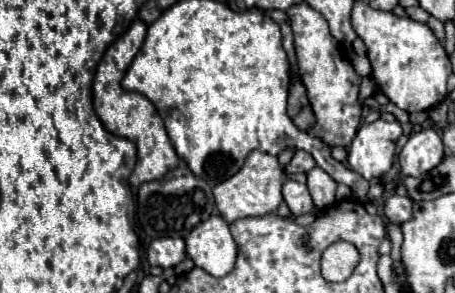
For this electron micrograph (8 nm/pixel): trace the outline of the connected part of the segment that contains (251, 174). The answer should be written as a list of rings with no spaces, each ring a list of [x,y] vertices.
[[[251,151],[245,165],[233,177],[229,177],[227,181],[219,183],[213,189],[215,205],[227,223],[233,223],[241,217],[263,217],[275,213],[277,207],[283,203],[283,195],[281,195],[283,181],[285,181],[285,173],[277,157],[261,151]]]

